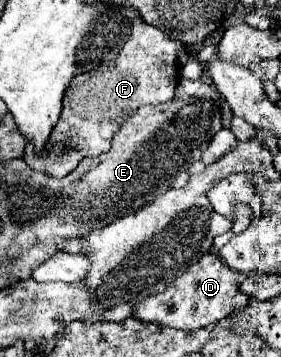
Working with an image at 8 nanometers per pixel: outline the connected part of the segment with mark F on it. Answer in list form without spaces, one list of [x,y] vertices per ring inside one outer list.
[[[134,21],[132,23],[132,37],[128,39],[128,43],[120,49],[120,53],[116,55],[116,59],[112,63],[102,63],[100,67],[96,67],[92,73],[84,73],[78,75],[68,91],[64,93],[64,109],[60,115],[58,125],[52,129],[48,143],[42,147],[42,151],[36,152],[34,145],[27,143],[24,153],[24,161],[28,163],[30,169],[50,175],[50,177],[64,177],[68,173],[72,173],[76,169],[76,165],[84,159],[84,157],[96,157],[104,151],[108,151],[112,147],[112,137],[116,135],[116,131],[120,129],[120,125],[134,115],[134,111],[138,111],[138,107],[142,105],[160,105],[164,101],[170,101],[174,97],[176,91],[176,83],[178,83],[178,51],[182,49],[182,45],[178,41],[168,39],[162,31],[158,31],[156,27],[144,23],[144,21]]]

